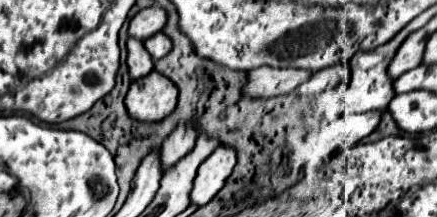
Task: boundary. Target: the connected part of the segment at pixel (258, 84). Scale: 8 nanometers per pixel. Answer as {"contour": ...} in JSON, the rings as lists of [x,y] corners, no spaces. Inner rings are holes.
{"contour":[[[259,67],[249,71],[249,83],[245,85],[243,93],[251,97],[275,97],[283,93],[291,93],[299,83],[305,83],[313,71],[303,69],[273,69],[273,67]]]}

